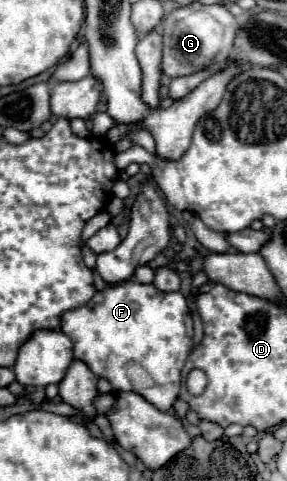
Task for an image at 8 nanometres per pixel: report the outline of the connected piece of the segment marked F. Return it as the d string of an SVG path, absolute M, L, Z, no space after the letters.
M122 281L122 283L106 285L102 291L96 291L94 297L92 297L86 305L82 305L82 307L78 307L78 309L72 309L72 311L66 311L66 313L62 315L62 331L64 331L64 333L72 339L72 343L74 343L74 359L84 361L96 377L108 379L108 381L112 383L114 391L134 391L134 393L142 395L148 403L152 403L154 407L158 407L160 411L168 411L168 409L174 405L174 401L176 401L176 397L178 397L178 391L180 391L180 381L182 381L182 375L180 375L180 373L182 373L184 361L186 361L186 357L188 357L188 353L190 353L190 349L192 349L192 333L194 333L194 329L192 329L192 317L190 317L190 311L188 311L188 303L186 303L186 297L184 297L180 291L162 293L162 291L158 291L154 285L142 285L142 283L136 283L136 281L134 281L134 283L132 283L132 281Z

